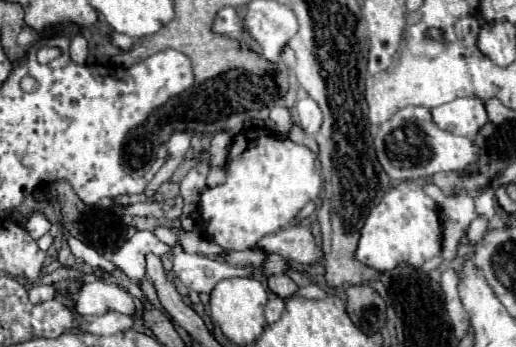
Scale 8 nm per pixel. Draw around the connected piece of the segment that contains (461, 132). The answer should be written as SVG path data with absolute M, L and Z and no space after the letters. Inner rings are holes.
M455 98L453 102L427 110L431 112L431 120L435 120L441 130L467 138L475 138L477 130L487 122L485 104L479 98Z

